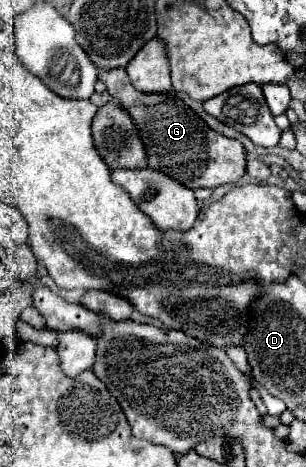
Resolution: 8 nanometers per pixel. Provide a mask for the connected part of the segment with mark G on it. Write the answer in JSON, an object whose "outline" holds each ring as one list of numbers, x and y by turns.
{"outline":[[125,68,119,70,101,70,99,80,107,84,107,92,121,102,121,106,135,120,137,130,141,132,149,168,169,174,187,188,217,188,221,184,237,182,245,174,245,148,239,140,225,138,211,130,193,110,189,110,183,100,173,94,139,94,127,82]]}

